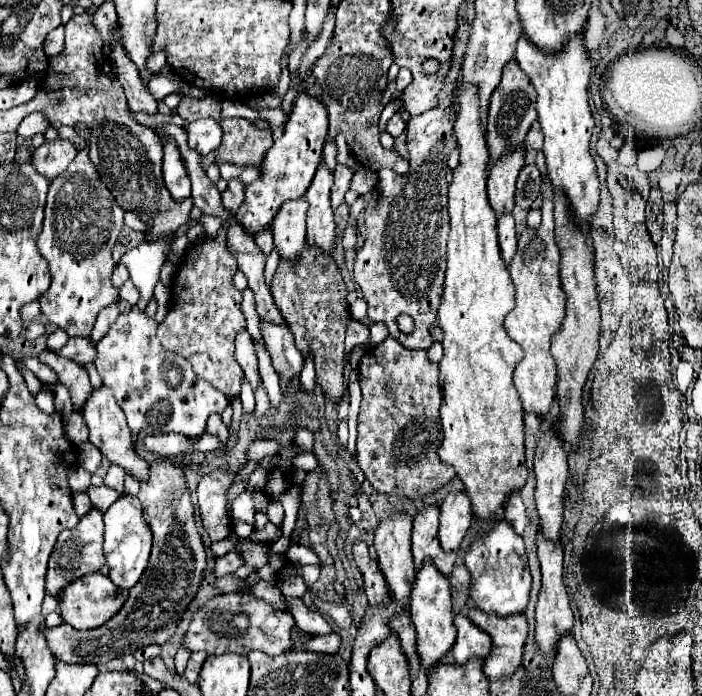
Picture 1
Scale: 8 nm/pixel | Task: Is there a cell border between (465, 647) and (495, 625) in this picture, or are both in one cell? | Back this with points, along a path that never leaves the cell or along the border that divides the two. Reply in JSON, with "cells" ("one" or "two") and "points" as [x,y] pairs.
{"cells":"two","points":[[464,612],[480,630],[487,632],[488,636],[491,636],[491,652],[486,659],[483,659]]}

